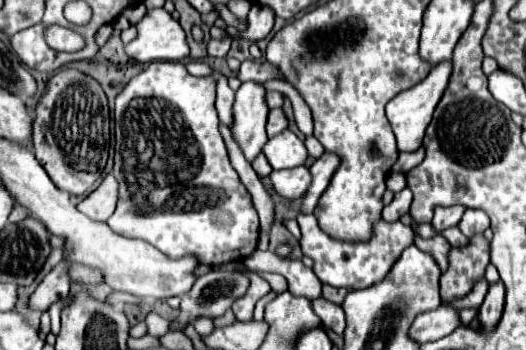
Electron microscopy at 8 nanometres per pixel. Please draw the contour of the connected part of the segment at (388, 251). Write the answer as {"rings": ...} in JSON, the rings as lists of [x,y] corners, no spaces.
{"rings":[[[300,215],[298,225],[302,231],[300,247],[302,253],[314,261],[314,273],[318,279],[332,287],[346,287],[346,289],[364,289],[384,279],[384,275],[392,269],[400,253],[414,243],[412,227],[402,225],[400,221],[388,223],[384,219],[374,223],[372,237],[366,241],[340,241],[328,233],[324,233],[314,215]]]}

